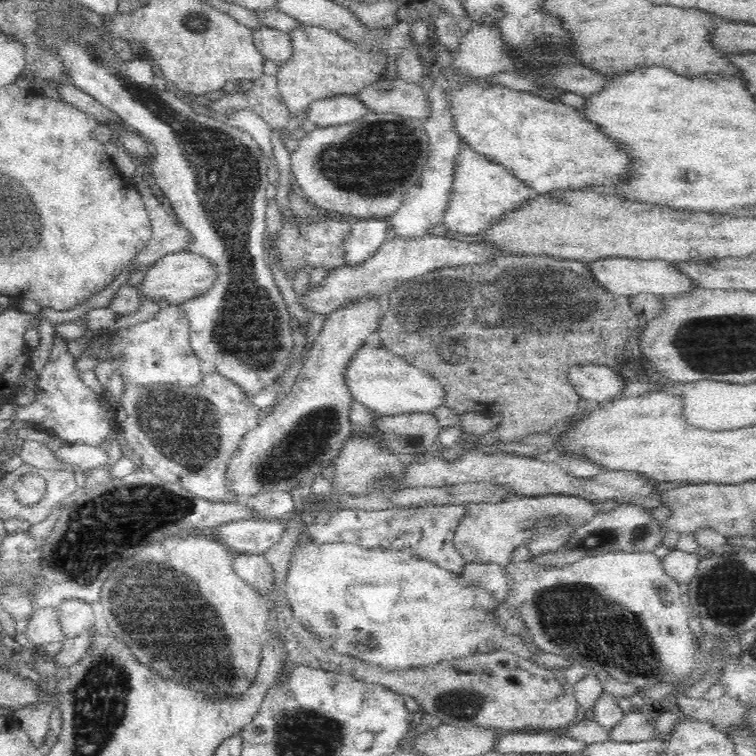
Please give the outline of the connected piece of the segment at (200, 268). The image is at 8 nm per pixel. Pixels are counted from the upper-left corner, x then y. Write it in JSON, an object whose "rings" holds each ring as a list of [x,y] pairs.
{"rings":[[[184,250],[168,254],[152,265],[139,285],[139,293],[156,302],[181,304],[208,292],[218,279],[217,268],[210,259]]]}

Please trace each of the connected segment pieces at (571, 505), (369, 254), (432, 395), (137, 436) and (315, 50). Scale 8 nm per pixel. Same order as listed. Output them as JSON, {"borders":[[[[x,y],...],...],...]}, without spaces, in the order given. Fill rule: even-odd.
{"borders":[[[[516,494],[505,497],[498,503],[468,503],[455,531],[456,550],[466,563],[496,563],[507,567],[512,554],[518,547],[527,547],[546,532],[554,532],[560,526],[578,530],[586,526],[602,511],[600,504],[589,499],[566,494],[550,494],[540,497],[526,497]]],[[[387,219],[351,220],[350,232],[342,238],[342,249],[345,252],[346,267],[357,267],[372,260],[376,251],[386,242],[386,232],[389,229]]],[[[362,346],[346,369],[346,384],[354,400],[380,417],[414,413],[435,415],[438,408],[447,406],[447,392],[437,378],[384,347]]],[[[214,372],[204,373],[202,384],[196,388],[184,388],[180,385],[125,385],[121,406],[127,412],[127,419],[118,429],[140,464],[163,482],[180,482],[192,495],[211,502],[235,502],[237,498],[227,488],[226,470],[239,442],[249,430],[258,426],[265,410],[250,402],[244,391],[230,379]]],[[[302,27],[291,32],[292,43],[294,43],[294,58],[280,67],[277,84],[283,94],[286,104],[292,115],[301,114],[306,111],[312,102],[333,97],[336,95],[357,95],[365,90],[367,86],[375,85],[387,74],[388,66],[384,54],[369,54],[359,50],[352,42],[345,40],[339,34],[322,27]]]]}

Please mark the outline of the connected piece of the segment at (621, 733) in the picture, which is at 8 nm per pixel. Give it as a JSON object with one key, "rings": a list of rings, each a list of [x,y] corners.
{"rings":[[[633,708],[624,714],[622,720],[612,728],[610,739],[613,742],[643,742],[658,736],[654,722],[642,711]]]}

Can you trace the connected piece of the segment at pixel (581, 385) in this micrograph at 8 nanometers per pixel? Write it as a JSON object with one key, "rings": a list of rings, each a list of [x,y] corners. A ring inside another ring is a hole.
{"rings":[[[572,364],[566,370],[566,379],[568,379],[568,383],[572,384],[580,400],[587,400],[590,404],[604,404],[613,401],[617,396],[622,396],[622,392],[624,392],[622,379],[618,375],[614,375],[612,368],[606,365]]]}

